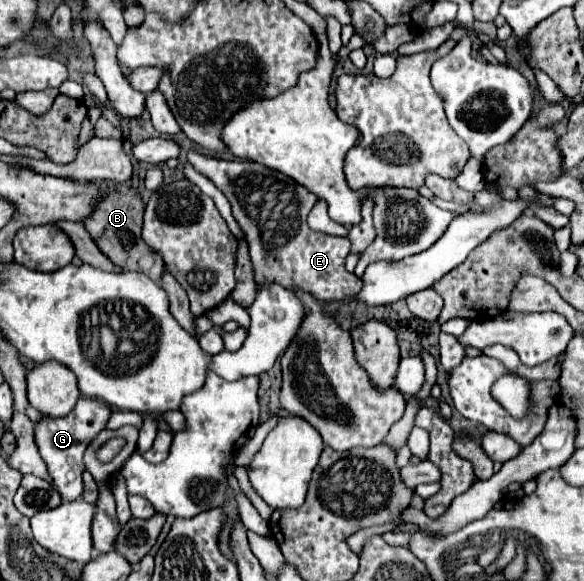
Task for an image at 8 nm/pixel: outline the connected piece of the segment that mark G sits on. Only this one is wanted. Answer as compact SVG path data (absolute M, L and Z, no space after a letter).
M79 399L69 415L59 417L59 419L43 417L43 421L35 427L35 443L39 447L39 455L45 461L47 469L49 469L49 475L53 477L55 489L67 501L73 501L73 499L77 499L83 493L83 481L81 481L81 473L85 471L83 451L89 445L89 441L101 429L105 429L109 413L111 413L111 407L101 403L101 401Z

